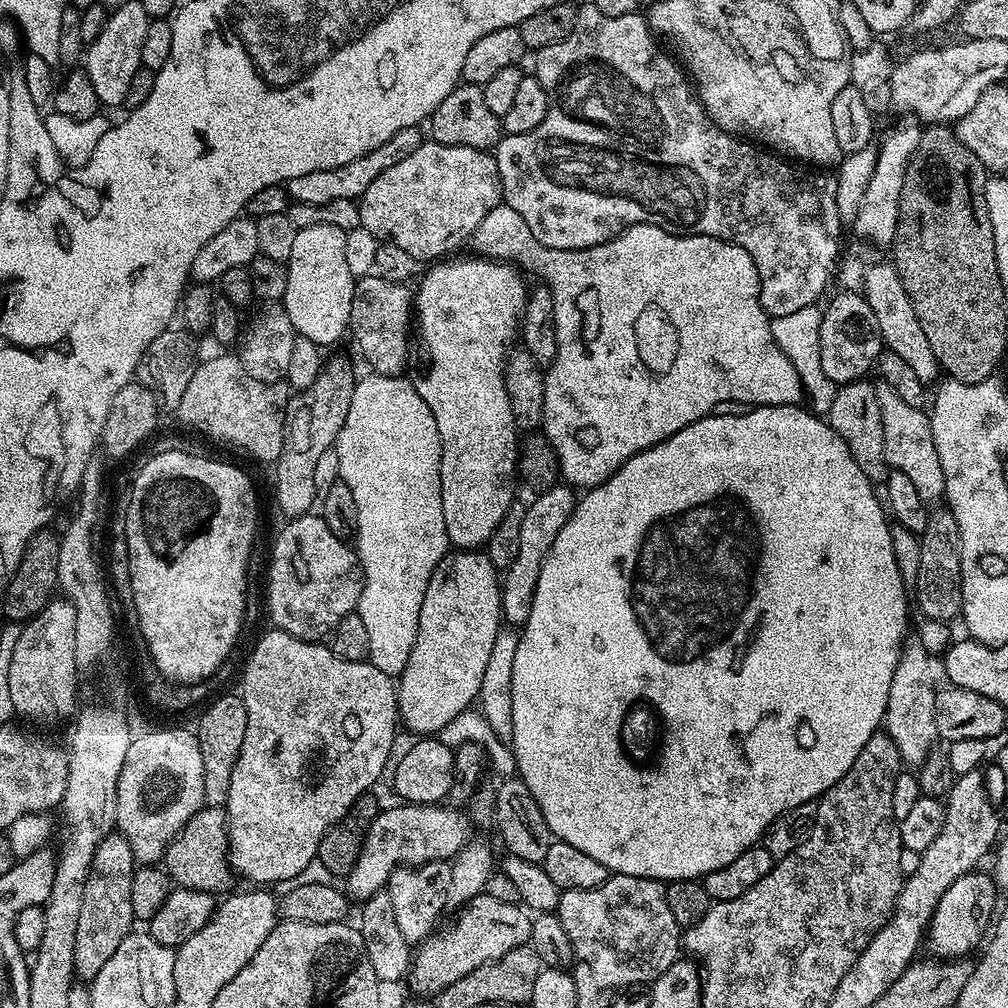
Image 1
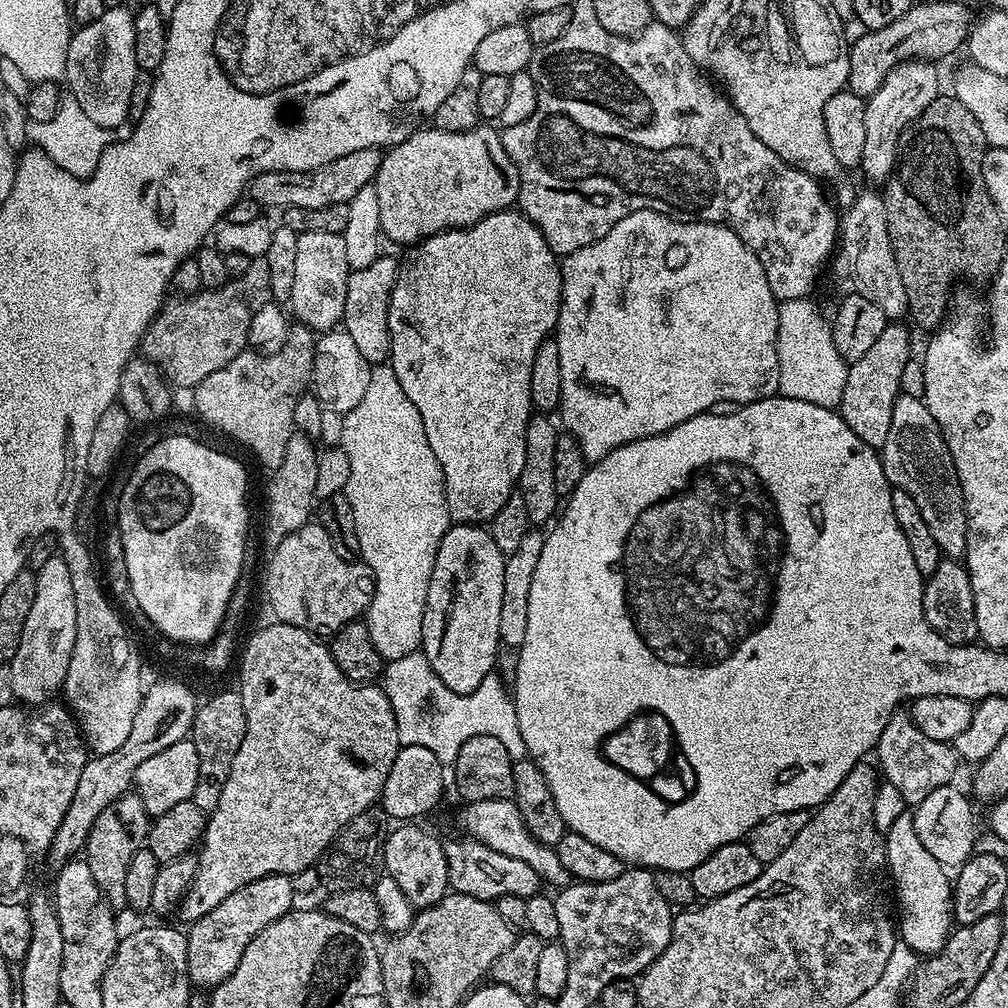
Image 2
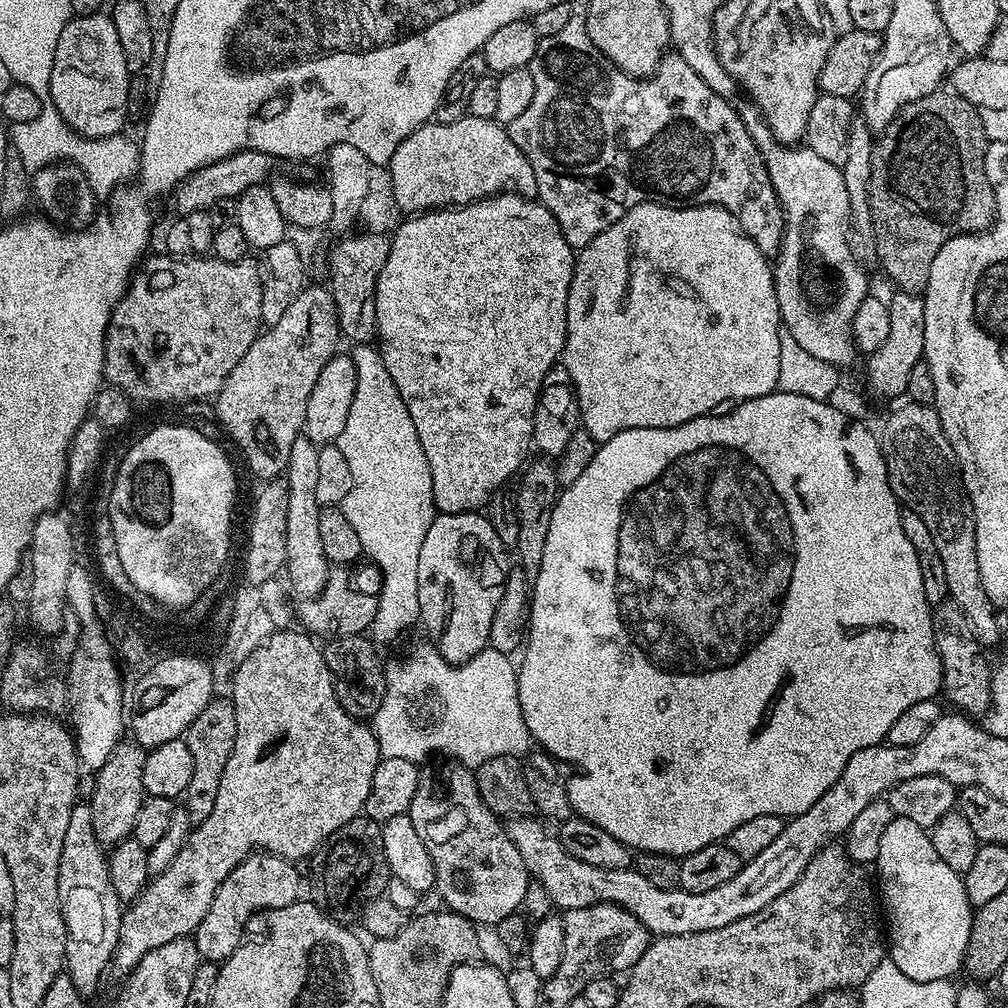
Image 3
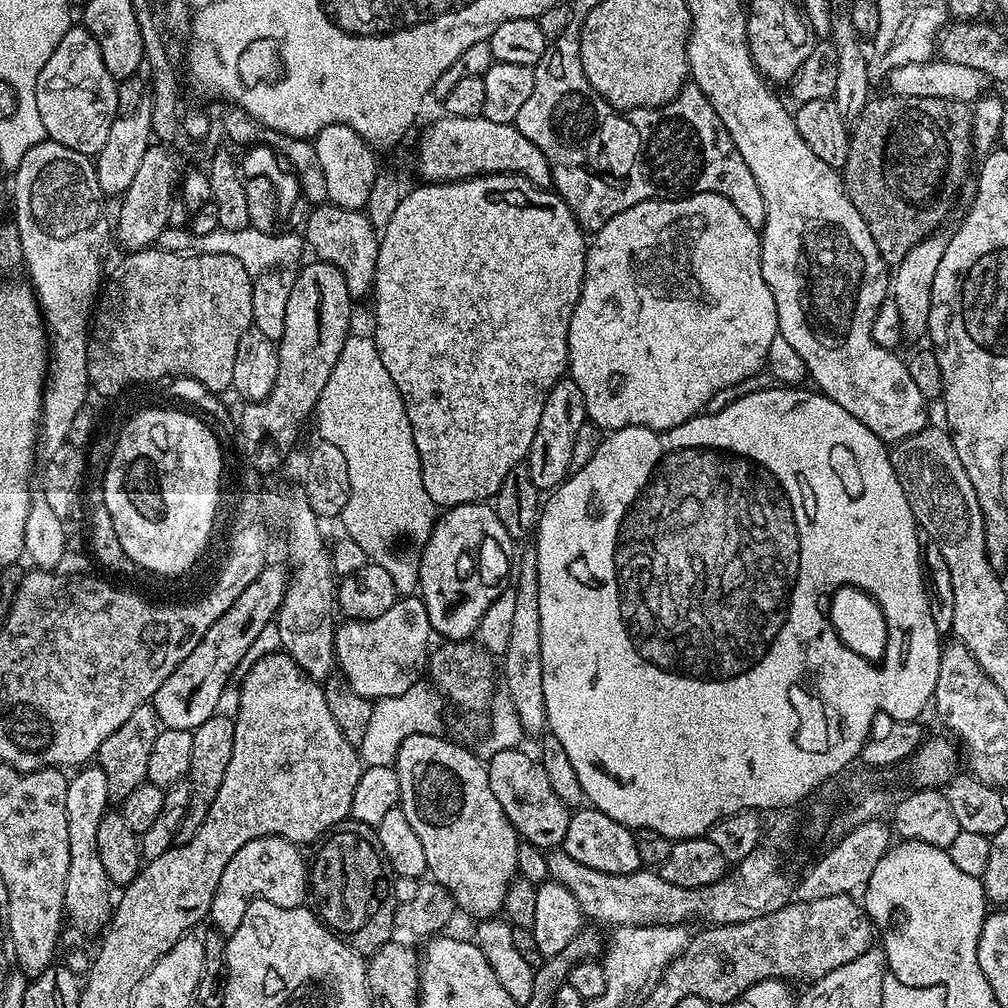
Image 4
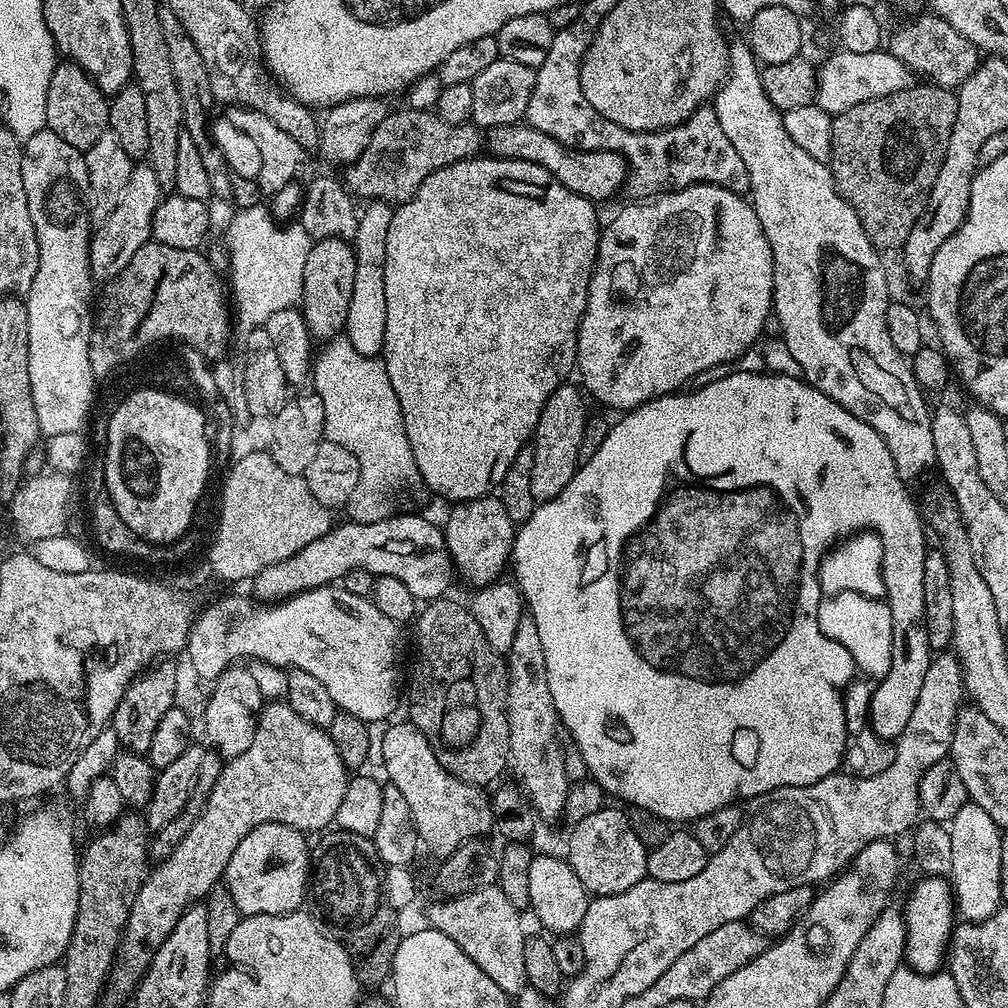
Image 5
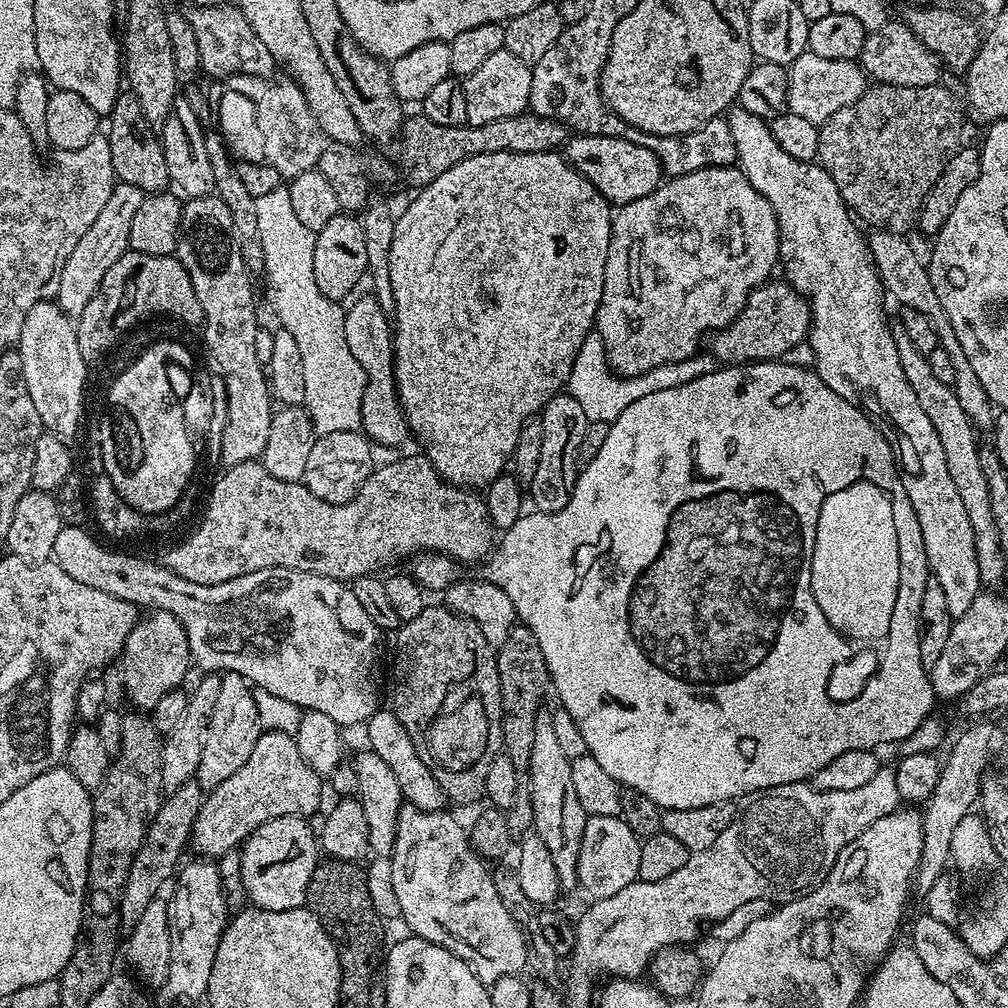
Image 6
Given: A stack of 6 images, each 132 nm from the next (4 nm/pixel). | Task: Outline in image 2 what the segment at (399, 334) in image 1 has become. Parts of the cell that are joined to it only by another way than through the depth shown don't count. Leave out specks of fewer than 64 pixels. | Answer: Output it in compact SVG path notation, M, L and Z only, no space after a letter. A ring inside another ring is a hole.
M381 254L376 261L370 263L370 266L348 273L342 329L346 334L350 334L351 340L355 341L355 345L358 346L359 353L366 358L366 362L373 366L385 363L390 356L388 303L390 294L394 290L397 271L398 260L387 254Z

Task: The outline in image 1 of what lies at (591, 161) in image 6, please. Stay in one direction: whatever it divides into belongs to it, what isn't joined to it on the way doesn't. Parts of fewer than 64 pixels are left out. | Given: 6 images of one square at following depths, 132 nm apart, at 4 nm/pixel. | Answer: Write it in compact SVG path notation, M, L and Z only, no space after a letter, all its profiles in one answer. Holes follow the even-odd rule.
M425 142L403 162L390 166L390 170L382 170L382 174L378 174L378 178L366 186L358 201L360 227L368 230L379 242L393 244L412 260L436 262L455 253L459 244L467 245L478 222L482 222L482 218L486 218L486 214L490 214L490 210L494 210L494 206L501 203L501 200L500 175L495 155L491 151Z

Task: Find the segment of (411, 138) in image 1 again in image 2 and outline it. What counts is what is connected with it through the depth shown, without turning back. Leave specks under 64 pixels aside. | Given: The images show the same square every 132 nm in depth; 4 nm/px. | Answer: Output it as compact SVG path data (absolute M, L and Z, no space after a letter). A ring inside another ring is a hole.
M367 148L366 150L354 150L354 154L346 154L313 172L270 170L266 174L255 176L246 192L249 197L257 199L268 210L270 208L322 210L326 206L348 205L362 186L375 181L378 166L383 157L384 152L381 149Z

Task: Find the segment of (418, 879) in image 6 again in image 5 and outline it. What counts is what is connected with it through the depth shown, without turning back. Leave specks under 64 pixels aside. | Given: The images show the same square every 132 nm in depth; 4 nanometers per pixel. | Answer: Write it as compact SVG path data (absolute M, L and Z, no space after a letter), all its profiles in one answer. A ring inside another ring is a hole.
M497 886L474 888L461 896L444 898L428 912L427 923L446 938L454 938L458 946L510 998L515 998L528 987L526 965L522 959L522 946L526 939L524 924L520 921L522 912L510 904L506 895Z

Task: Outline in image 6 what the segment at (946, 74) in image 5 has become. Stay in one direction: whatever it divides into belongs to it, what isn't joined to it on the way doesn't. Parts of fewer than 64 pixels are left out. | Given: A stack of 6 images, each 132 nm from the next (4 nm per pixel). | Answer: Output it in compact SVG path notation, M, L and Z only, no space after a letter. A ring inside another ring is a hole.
M885 19L883 26L869 31L858 57L858 63L863 68L864 75L876 84L894 86L934 86L941 83L940 59L909 30L907 24L899 19L896 20Z

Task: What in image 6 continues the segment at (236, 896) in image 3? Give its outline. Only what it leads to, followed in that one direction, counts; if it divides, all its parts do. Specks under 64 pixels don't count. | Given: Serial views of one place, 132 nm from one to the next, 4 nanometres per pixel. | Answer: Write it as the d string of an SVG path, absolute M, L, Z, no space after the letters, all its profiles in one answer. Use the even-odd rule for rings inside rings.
M283 816L262 822L240 848L242 882L249 901L266 910L294 910L305 907L310 878L318 863L318 836L303 816Z

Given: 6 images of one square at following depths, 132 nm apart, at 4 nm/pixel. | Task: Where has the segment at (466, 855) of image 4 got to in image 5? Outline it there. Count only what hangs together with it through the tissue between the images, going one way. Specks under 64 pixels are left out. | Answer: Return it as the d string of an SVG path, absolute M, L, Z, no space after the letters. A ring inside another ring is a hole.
M409 722L403 724L389 723L382 739L382 772L385 772L387 783L398 786L399 792L406 798L410 806L410 814L414 818L416 833L420 835L421 845L429 848L437 858L448 856L458 846L462 846L471 840L479 840L487 837L493 831L492 823L492 801L489 793L483 787L476 787L473 784L467 784L462 778L456 777L442 766L442 762L435 756L434 750L422 733L417 730L415 725Z

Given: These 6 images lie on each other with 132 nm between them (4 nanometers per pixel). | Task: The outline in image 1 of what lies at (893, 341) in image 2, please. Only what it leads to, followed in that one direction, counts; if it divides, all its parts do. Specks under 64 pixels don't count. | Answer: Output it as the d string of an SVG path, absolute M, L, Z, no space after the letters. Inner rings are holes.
M871 379L855 380L849 384L839 385L834 394L834 402L826 414L828 425L850 446L850 454L854 462L866 478L873 482L883 482L888 479L888 460L884 456L884 427L882 426L882 410L878 406L876 384Z

